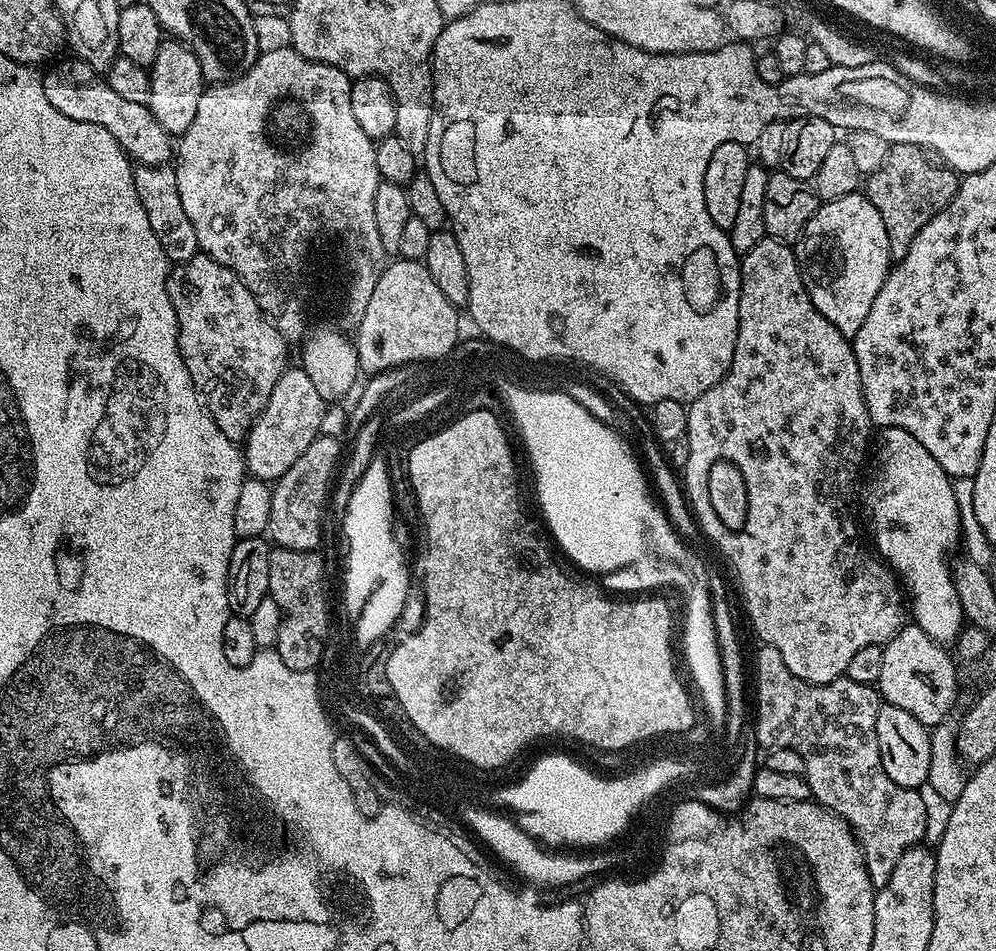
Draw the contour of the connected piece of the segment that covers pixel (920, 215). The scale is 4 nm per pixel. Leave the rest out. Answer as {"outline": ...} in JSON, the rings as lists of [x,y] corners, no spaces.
{"outline":[[[893,144],[886,162],[870,173],[866,180],[866,195],[886,226],[888,250],[893,261],[904,257],[904,251],[914,242],[918,230],[934,218],[954,198],[961,177],[947,166],[926,162],[924,149],[916,144]]]}

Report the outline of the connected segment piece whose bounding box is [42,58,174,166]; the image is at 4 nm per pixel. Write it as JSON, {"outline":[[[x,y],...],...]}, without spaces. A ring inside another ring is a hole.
{"outline":[[[60,58],[49,63],[42,72],[42,86],[46,90],[46,102],[50,106],[54,106],[54,110],[58,114],[62,114],[66,120],[86,122],[91,127],[100,128],[105,134],[111,136],[120,150],[133,161],[164,166],[173,159],[174,137],[164,129],[162,122],[158,122],[158,118],[154,118],[148,105],[129,102],[127,98],[121,98],[115,90],[110,90],[107,79],[97,69],[90,67],[85,60],[79,58],[64,59]]]}

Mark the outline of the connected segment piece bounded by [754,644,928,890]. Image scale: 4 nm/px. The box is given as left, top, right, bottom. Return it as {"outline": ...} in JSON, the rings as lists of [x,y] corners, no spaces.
{"outline":[[[765,644],[756,652],[756,696],[754,692],[754,720],[757,745],[777,744],[780,748],[798,750],[804,763],[804,779],[812,791],[812,800],[821,804],[827,812],[841,816],[856,835],[860,844],[866,870],[872,887],[879,890],[890,882],[898,858],[906,850],[917,847],[928,828],[928,804],[914,788],[903,788],[886,774],[882,767],[882,754],[878,754],[878,710],[882,697],[873,685],[850,682],[841,678],[829,684],[807,684],[802,678],[794,678],[782,662],[782,654],[774,646]]]}

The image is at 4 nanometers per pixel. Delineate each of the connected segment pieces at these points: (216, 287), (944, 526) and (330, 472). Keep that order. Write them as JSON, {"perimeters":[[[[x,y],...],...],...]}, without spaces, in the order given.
{"perimeters":[[[[198,254],[187,260],[185,264],[175,265],[168,273],[168,293],[170,294],[170,302],[174,306],[174,314],[178,318],[178,342],[180,343],[182,362],[186,362],[186,370],[190,370],[190,378],[202,397],[202,403],[208,415],[214,418],[218,430],[222,430],[222,434],[226,434],[226,438],[237,442],[243,441],[251,430],[252,423],[262,414],[266,402],[270,402],[270,394],[274,394],[274,386],[278,386],[278,378],[283,374],[286,365],[289,363],[288,344],[284,341],[286,339],[285,333],[261,310],[254,294],[250,294],[250,290],[241,282],[238,274],[234,274],[234,270],[214,262],[214,258],[209,256]]],[[[881,428],[880,445],[875,445],[874,456],[880,461],[876,464],[876,473],[872,476],[872,485],[868,488],[868,512],[872,515],[872,536],[876,539],[875,551],[881,560],[896,573],[906,589],[907,599],[910,601],[910,616],[932,640],[945,646],[955,645],[962,629],[966,624],[966,617],[958,590],[952,581],[950,557],[952,551],[957,551],[961,543],[960,515],[958,502],[954,498],[952,489],[954,480],[934,462],[930,450],[914,438],[914,434],[906,434],[906,430],[897,428]]],[[[316,436],[314,442],[302,450],[294,466],[290,466],[290,470],[286,470],[286,474],[282,474],[272,484],[267,535],[275,547],[307,552],[315,552],[321,547],[319,544],[324,536],[324,511],[328,508],[328,498],[330,502],[333,495],[338,469],[342,464],[340,443],[342,440],[339,436]]]]}

